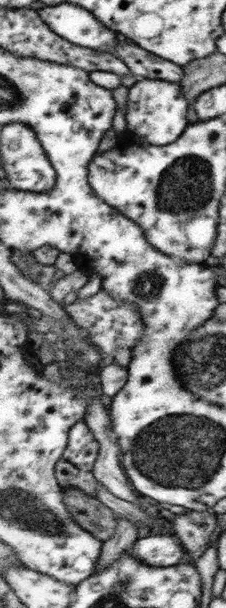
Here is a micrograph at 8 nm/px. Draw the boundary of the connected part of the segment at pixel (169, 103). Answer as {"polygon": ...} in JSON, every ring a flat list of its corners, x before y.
{"polygon":[[137,78,136,82,128,88,126,131,150,145,165,146,174,143,190,125,187,121,187,109,189,109,189,103,178,83]]}

